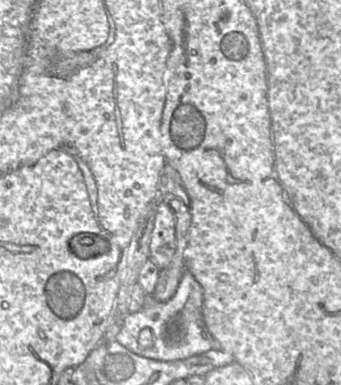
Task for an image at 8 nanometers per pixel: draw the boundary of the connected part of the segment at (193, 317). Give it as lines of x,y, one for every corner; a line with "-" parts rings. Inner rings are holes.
184,269
176,293
167,302
160,302
152,294
145,297
143,307
124,317
116,341
133,353
158,361
177,361
220,348
209,333
202,313
203,290
195,277
-
177,322
179,338
169,334
168,326

